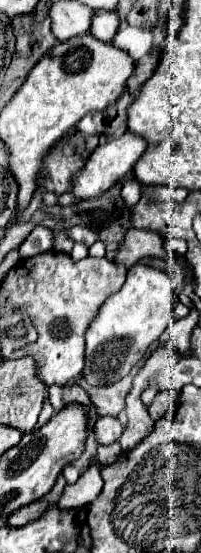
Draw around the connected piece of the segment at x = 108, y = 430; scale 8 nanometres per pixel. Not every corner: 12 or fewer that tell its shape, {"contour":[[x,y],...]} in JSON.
{"contour":[[101,416],[93,432],[99,444],[113,444],[123,424],[113,416]]}

